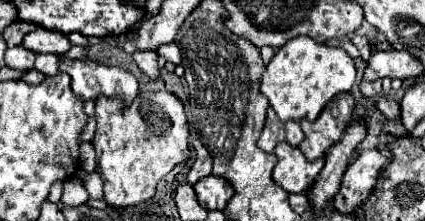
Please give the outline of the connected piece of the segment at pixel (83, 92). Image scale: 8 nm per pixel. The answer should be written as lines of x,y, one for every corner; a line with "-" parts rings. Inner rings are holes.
63,60
61,72
71,76
71,90
81,100
95,100
99,94
121,96
129,106
137,96
137,80
133,74
119,66
105,66
93,60

